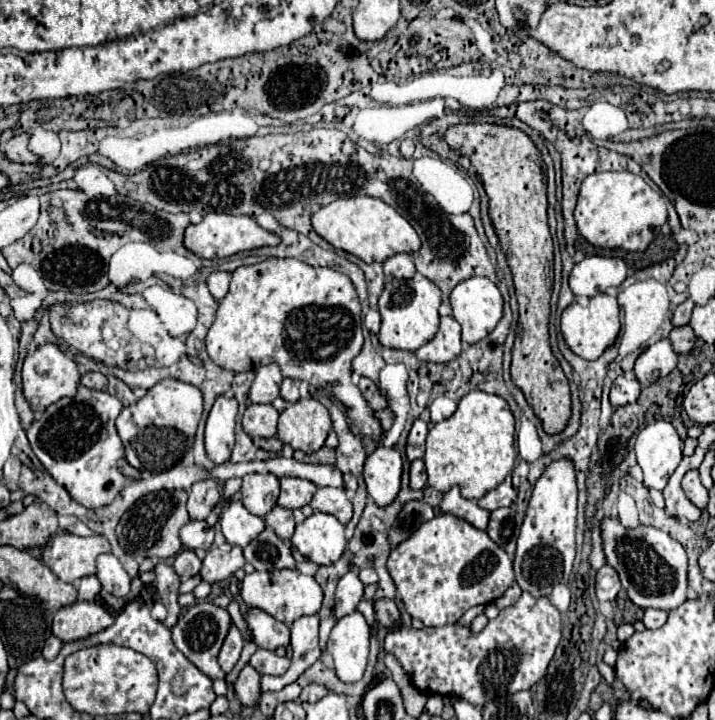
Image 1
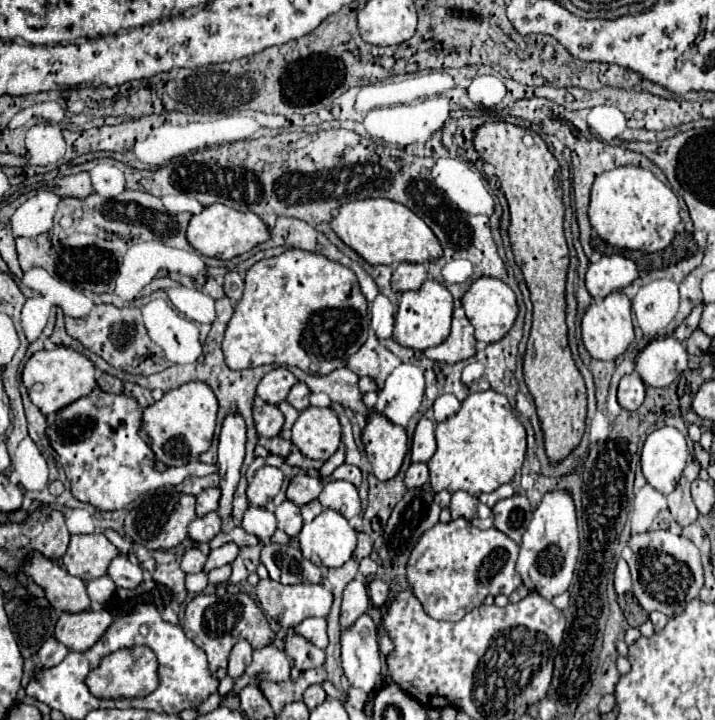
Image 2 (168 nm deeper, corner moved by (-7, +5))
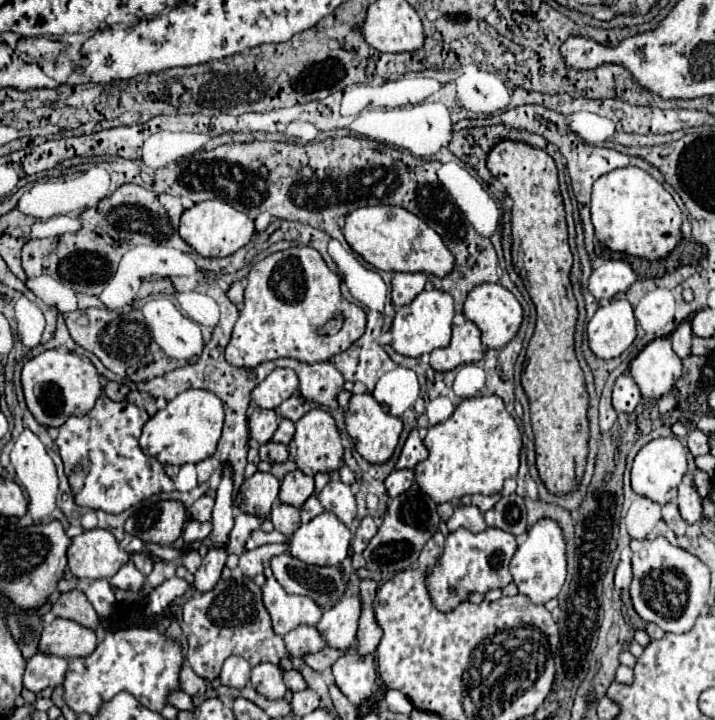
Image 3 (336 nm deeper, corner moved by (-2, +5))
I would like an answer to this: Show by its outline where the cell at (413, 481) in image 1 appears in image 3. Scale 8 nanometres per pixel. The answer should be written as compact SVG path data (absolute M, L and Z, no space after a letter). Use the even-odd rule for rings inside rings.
M393 470L385 478L385 488L387 488L389 498L403 494L411 484L413 484L413 470Z

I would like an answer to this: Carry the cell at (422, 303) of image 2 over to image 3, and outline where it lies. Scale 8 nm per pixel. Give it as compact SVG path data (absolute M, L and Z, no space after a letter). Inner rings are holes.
M423 290L411 304L397 310L391 326L393 342L391 348L397 354L419 358L423 354L431 354L435 348L445 348L451 340L451 324L453 324L453 298L441 290Z

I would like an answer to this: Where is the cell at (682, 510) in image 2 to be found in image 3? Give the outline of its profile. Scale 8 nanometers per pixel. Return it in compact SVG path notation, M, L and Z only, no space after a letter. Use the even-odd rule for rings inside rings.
M665 504L663 506L663 520L667 522L667 526L677 534L677 536L683 536L685 534L685 528L687 528L687 522L683 522L681 514L679 514L679 508L675 504Z

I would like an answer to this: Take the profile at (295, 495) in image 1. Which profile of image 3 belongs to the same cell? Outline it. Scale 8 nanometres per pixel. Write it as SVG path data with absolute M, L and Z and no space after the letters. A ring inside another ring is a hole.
M295 470L283 478L281 490L279 490L279 500L283 504L301 508L311 494L313 494L313 478L305 476L301 470Z

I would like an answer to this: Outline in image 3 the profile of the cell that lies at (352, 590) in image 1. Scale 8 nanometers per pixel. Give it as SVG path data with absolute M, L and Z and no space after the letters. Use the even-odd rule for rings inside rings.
M353 596L343 598L343 602L323 612L317 630L327 642L327 646L337 650L347 650L355 642L359 612L361 612L361 602Z

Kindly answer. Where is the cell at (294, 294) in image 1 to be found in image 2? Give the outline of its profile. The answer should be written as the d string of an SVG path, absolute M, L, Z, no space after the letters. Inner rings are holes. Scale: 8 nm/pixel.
M286 250L284 254L280 256L272 256L272 258L264 258L264 260L258 260L248 272L246 272L246 278L244 278L244 294L240 298L240 302L234 306L234 314L226 326L226 332L224 332L224 340L222 340L222 352L224 352L224 358L226 358L226 366L230 370L244 370L244 368L254 368L254 366L262 366L262 364L286 364L286 366L296 366L308 374L330 374L332 370L336 368L342 368L346 366L346 360L360 350L360 346L366 342L368 338L368 300L364 298L362 290L360 290L360 284L356 282L356 274L346 268L344 264L340 262L334 262L334 260L328 260L320 254L308 254L306 250Z

